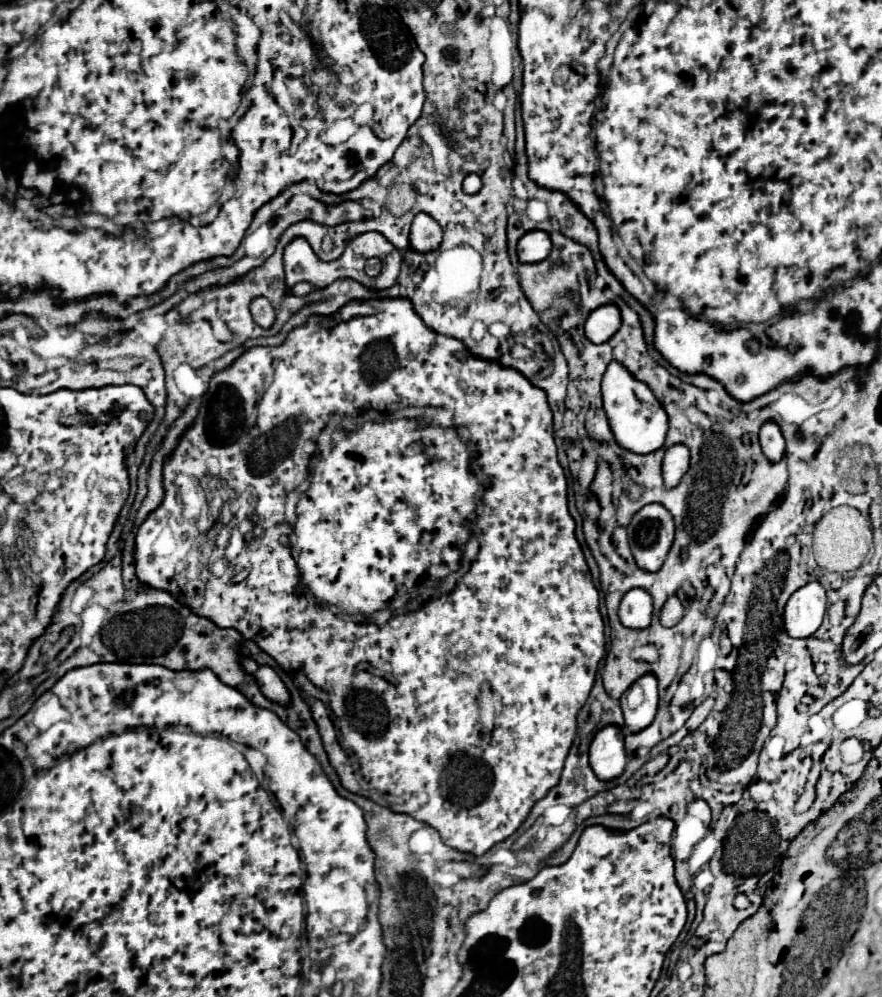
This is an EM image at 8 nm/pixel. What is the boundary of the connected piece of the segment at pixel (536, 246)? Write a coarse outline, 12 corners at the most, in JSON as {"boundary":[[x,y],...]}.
{"boundary":[[543,230],[521,236],[521,262],[541,262],[551,252],[551,238]]}

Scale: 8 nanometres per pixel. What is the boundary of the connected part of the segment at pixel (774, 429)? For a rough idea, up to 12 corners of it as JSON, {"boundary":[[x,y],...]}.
{"boundary":[[773,420],[759,430],[763,454],[777,462],[785,452],[785,438]]}

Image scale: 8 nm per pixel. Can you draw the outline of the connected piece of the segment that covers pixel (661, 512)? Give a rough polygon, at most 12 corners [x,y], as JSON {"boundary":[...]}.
{"boundary":[[657,502],[631,518],[637,566],[657,572],[673,542],[673,516]]}

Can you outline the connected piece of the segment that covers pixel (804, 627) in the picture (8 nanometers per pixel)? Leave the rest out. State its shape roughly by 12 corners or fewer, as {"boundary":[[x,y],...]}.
{"boundary":[[811,582],[791,594],[783,622],[791,638],[809,638],[827,608],[825,590]]}

